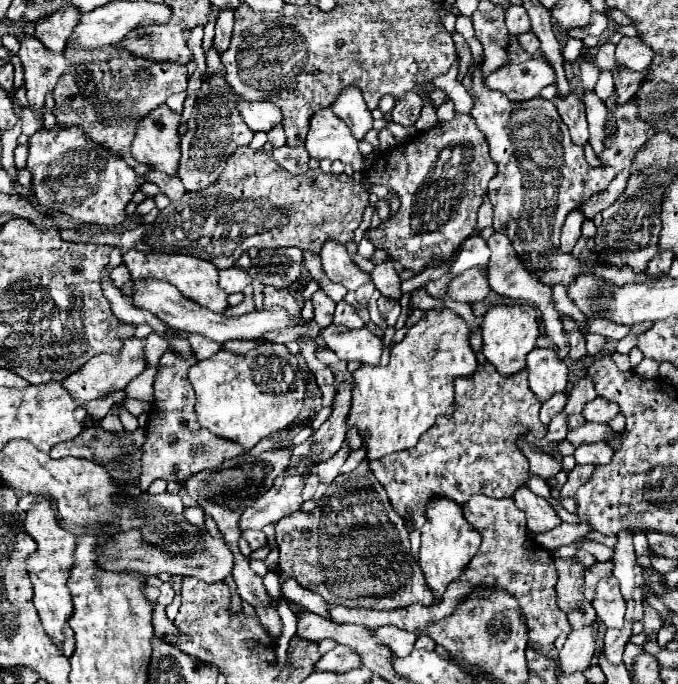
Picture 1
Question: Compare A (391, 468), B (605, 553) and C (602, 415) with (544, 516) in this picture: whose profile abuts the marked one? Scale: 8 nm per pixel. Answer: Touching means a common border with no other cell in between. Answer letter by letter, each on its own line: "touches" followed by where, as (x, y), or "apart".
A: touches (517, 489)
B: apart
C: apart

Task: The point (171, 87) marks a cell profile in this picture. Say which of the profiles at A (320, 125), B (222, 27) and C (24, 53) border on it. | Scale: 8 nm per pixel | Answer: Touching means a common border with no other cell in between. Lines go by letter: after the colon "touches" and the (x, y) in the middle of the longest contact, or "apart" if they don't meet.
A: apart
B: apart
C: touches (63, 71)

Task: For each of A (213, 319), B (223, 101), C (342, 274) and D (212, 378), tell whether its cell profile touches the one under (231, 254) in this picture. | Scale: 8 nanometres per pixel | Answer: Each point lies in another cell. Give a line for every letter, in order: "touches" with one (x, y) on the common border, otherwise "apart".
A: apart
B: touches (220, 172)
C: touches (331, 241)
D: apart

